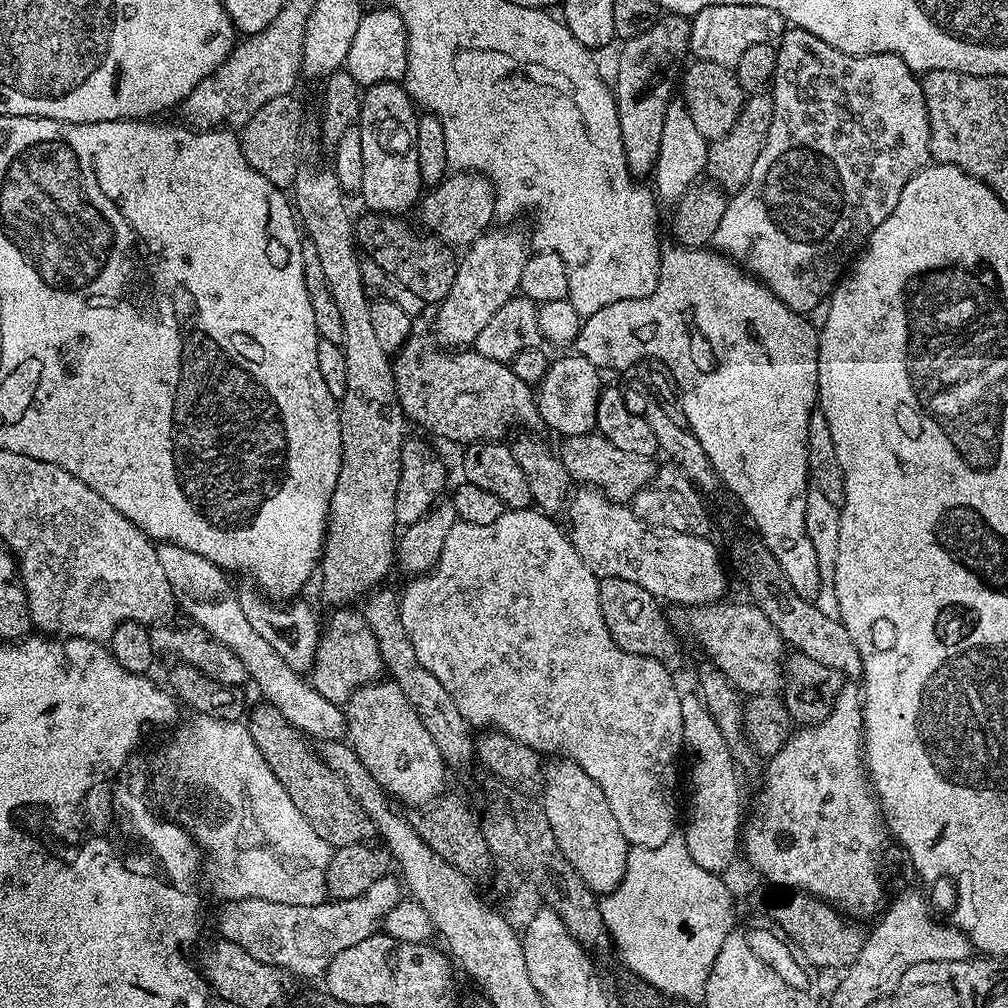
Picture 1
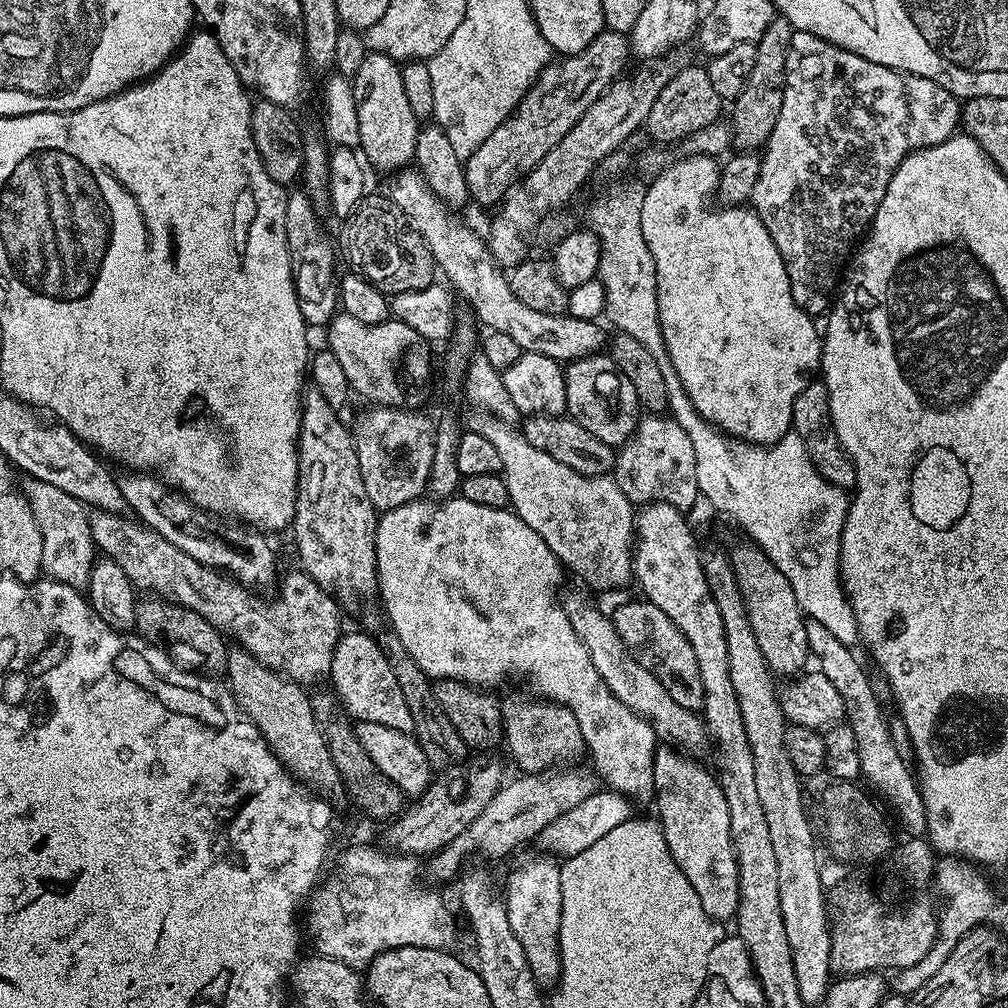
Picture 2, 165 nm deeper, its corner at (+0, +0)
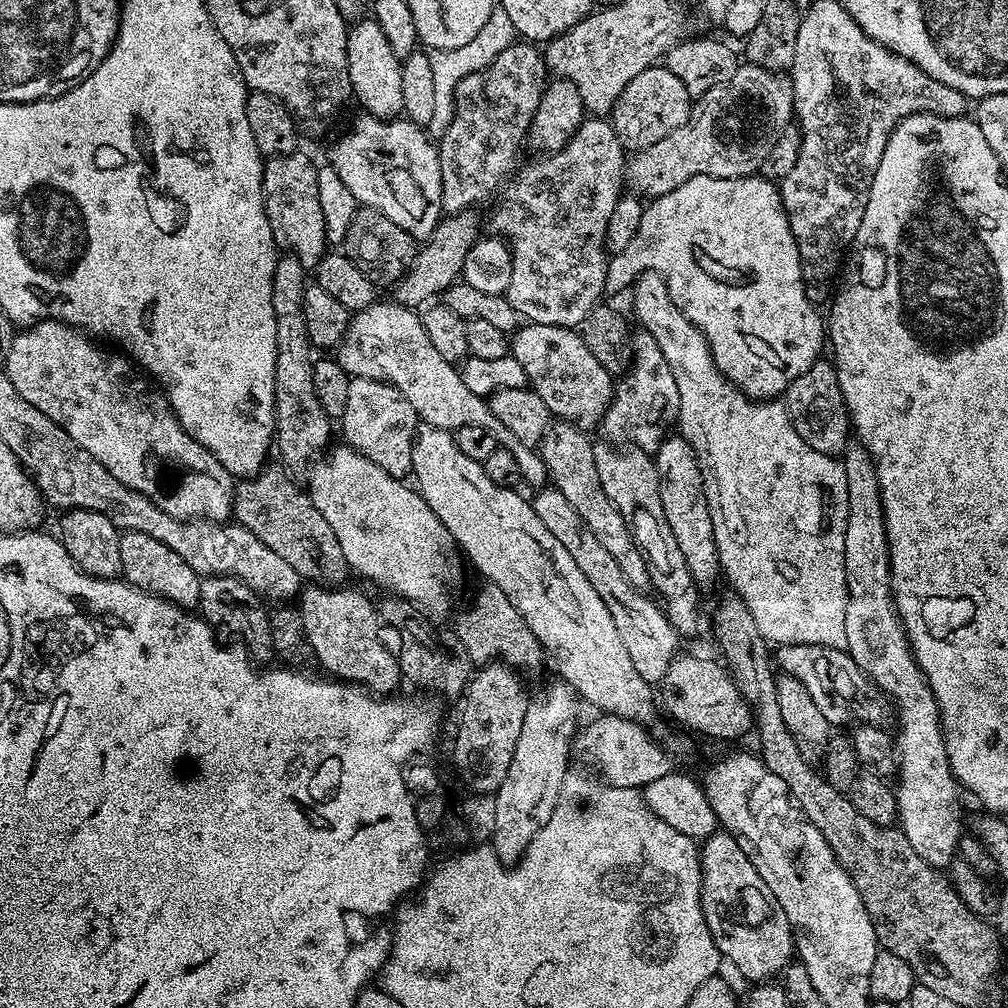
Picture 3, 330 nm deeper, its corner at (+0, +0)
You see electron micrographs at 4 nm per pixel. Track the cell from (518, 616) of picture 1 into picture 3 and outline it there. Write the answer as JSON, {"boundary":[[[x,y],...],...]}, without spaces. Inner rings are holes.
{"boundary":[[[347,446],[334,448],[325,451],[311,465],[312,477],[306,483],[306,488],[314,506],[318,506],[318,514],[322,514],[326,522],[330,522],[330,530],[334,530],[334,535],[338,538],[338,546],[342,546],[342,554],[349,569],[353,573],[361,572],[378,587],[388,588],[384,590],[391,595],[411,600],[429,613],[450,611],[452,591],[459,586],[464,572],[460,569],[462,556],[456,541],[452,539],[438,514],[434,514],[434,510],[426,506],[415,487],[407,488],[403,479],[386,474],[386,470],[382,470],[382,466],[374,466],[370,458]]]}

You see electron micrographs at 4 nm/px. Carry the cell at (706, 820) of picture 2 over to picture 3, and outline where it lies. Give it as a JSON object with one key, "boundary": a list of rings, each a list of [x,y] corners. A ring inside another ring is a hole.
{"boundary":[[[717,831],[703,841],[700,849],[703,875],[700,905],[721,957],[730,960],[746,979],[752,980],[748,982],[777,977],[791,963],[795,953],[792,927],[782,906],[778,906],[774,894],[732,835]]]}

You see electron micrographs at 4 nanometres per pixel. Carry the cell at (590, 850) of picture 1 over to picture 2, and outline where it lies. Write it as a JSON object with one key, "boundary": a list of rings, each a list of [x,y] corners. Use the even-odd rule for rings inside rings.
{"boundary":[[[528,696],[503,697],[500,705],[502,740],[505,745],[508,743],[508,752],[516,759],[519,771],[524,774],[547,772],[553,766],[575,761],[572,759],[585,751],[576,715],[564,704]]]}

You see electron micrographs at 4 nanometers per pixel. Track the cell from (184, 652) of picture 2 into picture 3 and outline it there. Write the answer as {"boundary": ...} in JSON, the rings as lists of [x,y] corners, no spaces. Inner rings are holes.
{"boundary":[[[124,532],[120,538],[122,550],[122,576],[127,583],[141,588],[144,592],[153,592],[164,600],[174,602],[180,608],[195,609],[200,602],[201,576],[190,570],[186,558],[182,554],[174,554],[166,542],[158,542],[158,538],[150,538],[150,534],[141,532]]]}

